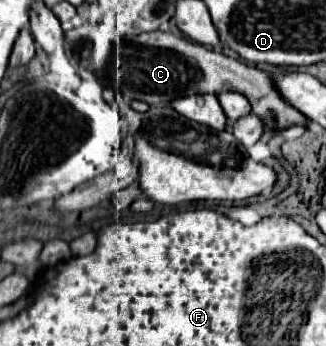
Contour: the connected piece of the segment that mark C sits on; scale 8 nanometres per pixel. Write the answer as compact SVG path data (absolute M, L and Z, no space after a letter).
M151 31L119 37L109 51L109 59L103 63L103 67L99 67L97 77L105 87L119 91L127 99L145 101L147 105L169 105L175 99L197 93L219 95L225 91L237 91L249 99L253 115L257 115L265 127L285 131L295 125L309 125L307 117L301 111L285 103L269 73L253 65L245 65L239 59L207 49L175 33Z

